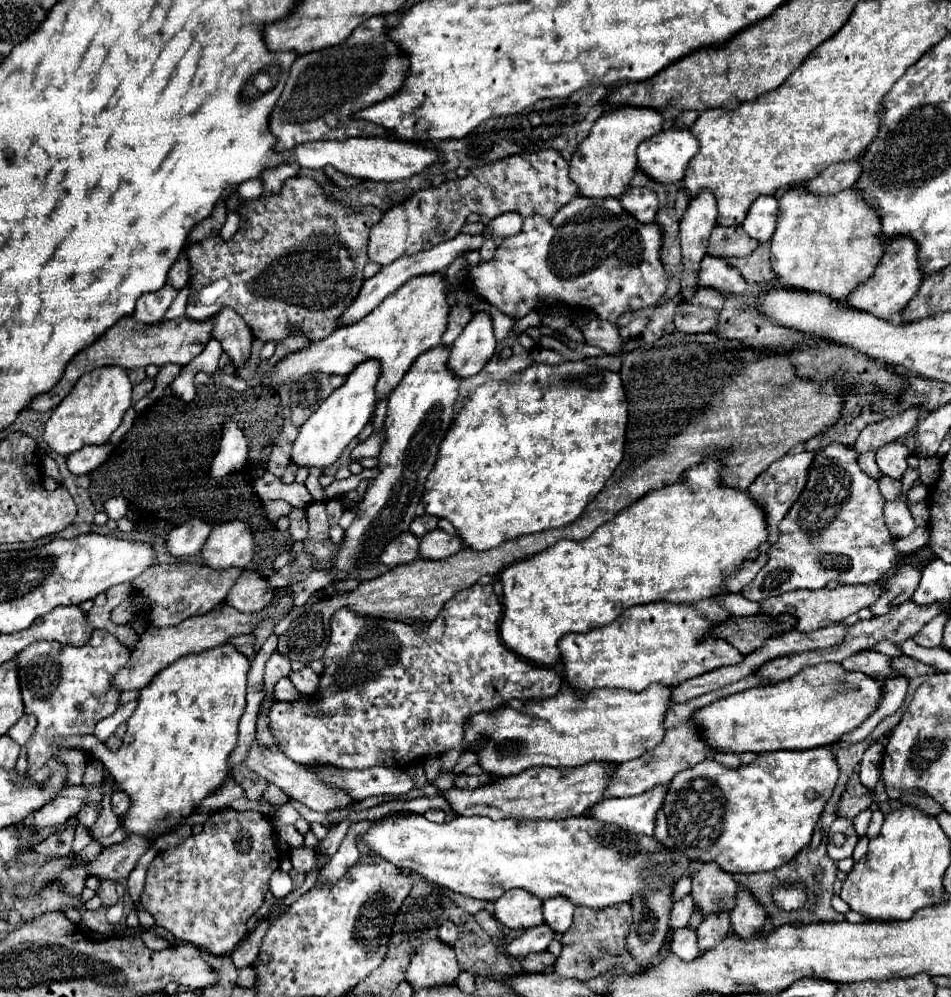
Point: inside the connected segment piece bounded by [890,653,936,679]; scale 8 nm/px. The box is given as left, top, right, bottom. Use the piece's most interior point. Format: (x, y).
(909, 667)

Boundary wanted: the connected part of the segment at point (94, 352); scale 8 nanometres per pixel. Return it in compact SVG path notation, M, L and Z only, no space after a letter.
M132 315L120 319L116 325L112 325L100 339L96 339L92 345L84 347L78 355L74 355L68 361L68 367L64 369L64 375L56 383L52 391L40 393L36 399L30 401L28 409L36 413L46 413L52 411L60 399L74 387L74 383L84 375L90 373L96 367L104 365L120 365L124 369L136 369L136 367L146 367L146 365L166 365L166 363L176 363L176 365L188 365L196 355L202 353L204 345L212 337L212 323L210 321L194 321L190 317L178 317L178 319L168 319L152 325L136 323Z

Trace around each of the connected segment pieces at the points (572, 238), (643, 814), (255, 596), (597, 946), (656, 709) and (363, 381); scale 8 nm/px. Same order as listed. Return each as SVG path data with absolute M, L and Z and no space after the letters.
M576 195L568 205L564 205L556 215L554 219L544 219L542 215L530 215L524 219L524 225L522 225L522 231L520 235L516 237L510 237L510 239L504 239L502 245L496 249L496 255L490 263L480 263L478 267L470 267L468 271L468 281L466 285L472 287L480 297L484 297L490 305L498 307L502 313L506 315L512 315L516 319L528 315L532 309L536 311L542 311L546 307L552 307L556 303L568 307L568 309L588 309L588 311L594 311L598 315L598 319L604 319L604 321L610 321L614 323L624 311L632 309L642 309L642 307L650 307L654 303L658 303L662 299L662 295L666 293L666 285L668 285L668 275L664 271L664 265L662 265L662 239L664 239L664 233L662 233L662 227L656 225L656 223L640 223L636 217L628 215L628 211L624 211L624 207L620 205L618 199L614 197L604 197L604 199L596 199L596 197L582 197L582 195Z
M654 787L636 797L622 799L604 799L588 811L590 819L618 825L628 833L654 835L654 817L664 803L666 787Z
M244 571L226 597L226 603L238 611L260 611L274 599L274 589L256 571Z
M620 903L620 907L606 907L604 911L594 911L592 907L576 907L574 923L564 933L562 953L554 963L554 971L562 977L574 977L586 981L596 977L614 965L632 965L634 959L626 949L626 935L632 921L630 903Z
M652 683L648 689L636 693L636 691L622 691L622 689L596 689L584 699L576 699L576 695L570 689L560 691L560 695L554 695L552 699L544 701L510 701L496 713L478 713L472 717L472 721L466 725L466 741L472 743L478 735L486 735L488 743L482 751L478 751L480 767L498 777L518 775L526 771L528 767L578 767L590 761L608 761L608 763L624 763L630 759L636 759L650 751L652 747L660 745L660 739L664 739L664 721L666 713L672 707L672 691L674 687L668 687L664 683Z
M368 359L346 377L344 385L332 391L328 399L314 411L312 417L300 427L298 439L292 447L292 461L308 467L330 467L346 449L346 445L364 429L364 425L372 419L376 407L376 383L380 379L380 363L376 359Z

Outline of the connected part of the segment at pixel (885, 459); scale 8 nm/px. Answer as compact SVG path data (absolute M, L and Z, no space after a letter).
M896 441L896 443L886 443L884 447L880 447L876 451L876 463L880 467L880 471L892 479L902 479L902 475L908 469L908 457L912 455L912 451Z

